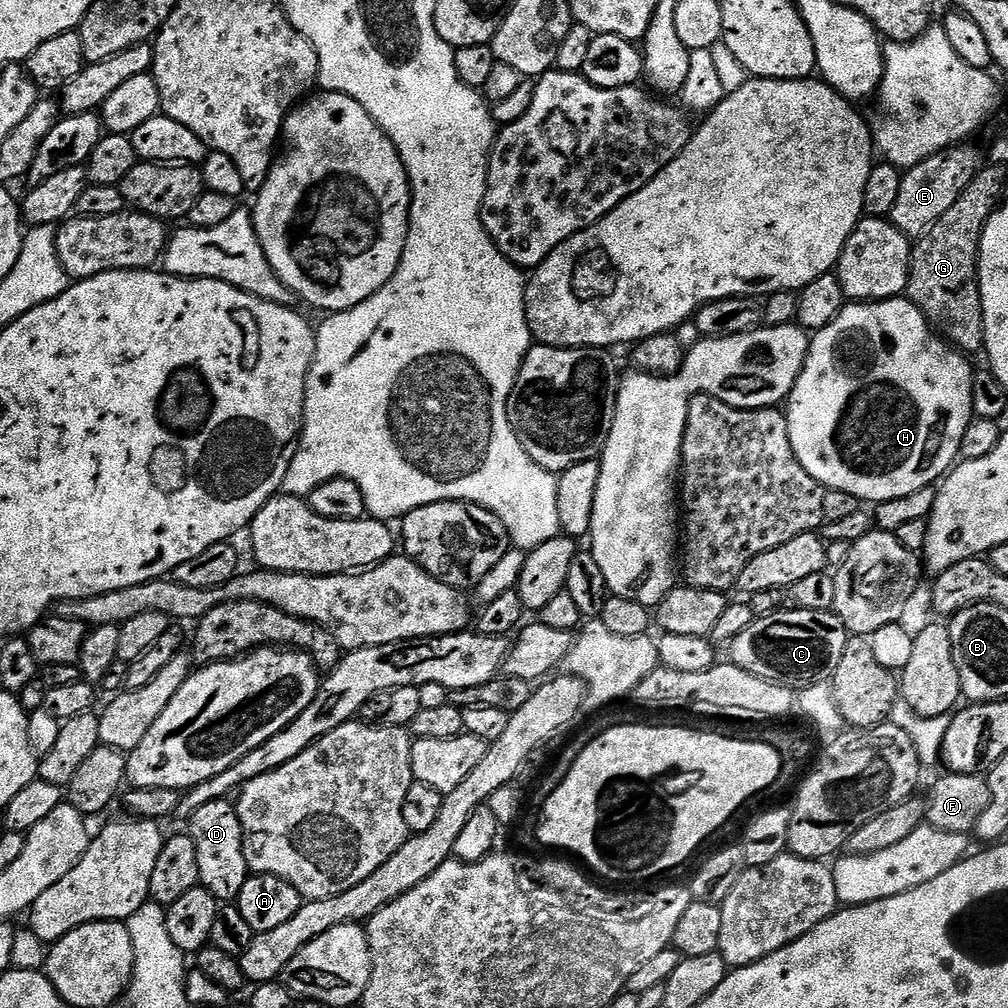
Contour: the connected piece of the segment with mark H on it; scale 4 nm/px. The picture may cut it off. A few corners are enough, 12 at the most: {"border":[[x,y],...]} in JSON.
{"border":[[907,298],[809,339],[790,446],[872,506],[933,487],[969,357]]}

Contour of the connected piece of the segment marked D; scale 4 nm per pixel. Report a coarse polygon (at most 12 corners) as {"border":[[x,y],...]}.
{"border":[[235,803],[186,821],[202,887],[235,901],[250,875]]}

